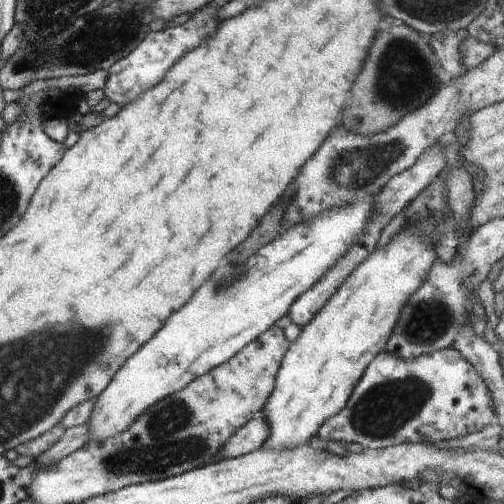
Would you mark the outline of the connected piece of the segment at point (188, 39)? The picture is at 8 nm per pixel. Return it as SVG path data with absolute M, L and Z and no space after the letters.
M204 9L202 12L192 15L190 20L183 26L159 30L152 28L150 33L145 35L135 50L118 60L108 72L108 77L104 86L105 98L110 103L115 102L121 107L133 102L142 92L159 84L166 72L178 61L178 58L186 52L190 52L194 46L198 46L204 36L212 34L216 28L216 18L214 14L218 9Z

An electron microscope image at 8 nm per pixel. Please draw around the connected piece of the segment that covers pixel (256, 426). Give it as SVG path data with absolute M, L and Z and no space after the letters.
M258 412L244 424L223 447L220 459L235 458L259 450L269 436L269 425L263 412Z

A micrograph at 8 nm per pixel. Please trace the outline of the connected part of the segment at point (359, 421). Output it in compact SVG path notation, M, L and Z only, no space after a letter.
M454 347L405 360L382 350L368 364L348 403L335 416L327 419L311 439L313 448L326 449L326 442L359 443L368 449L382 449L401 443L437 443L458 439L495 423L495 407L484 380Z

